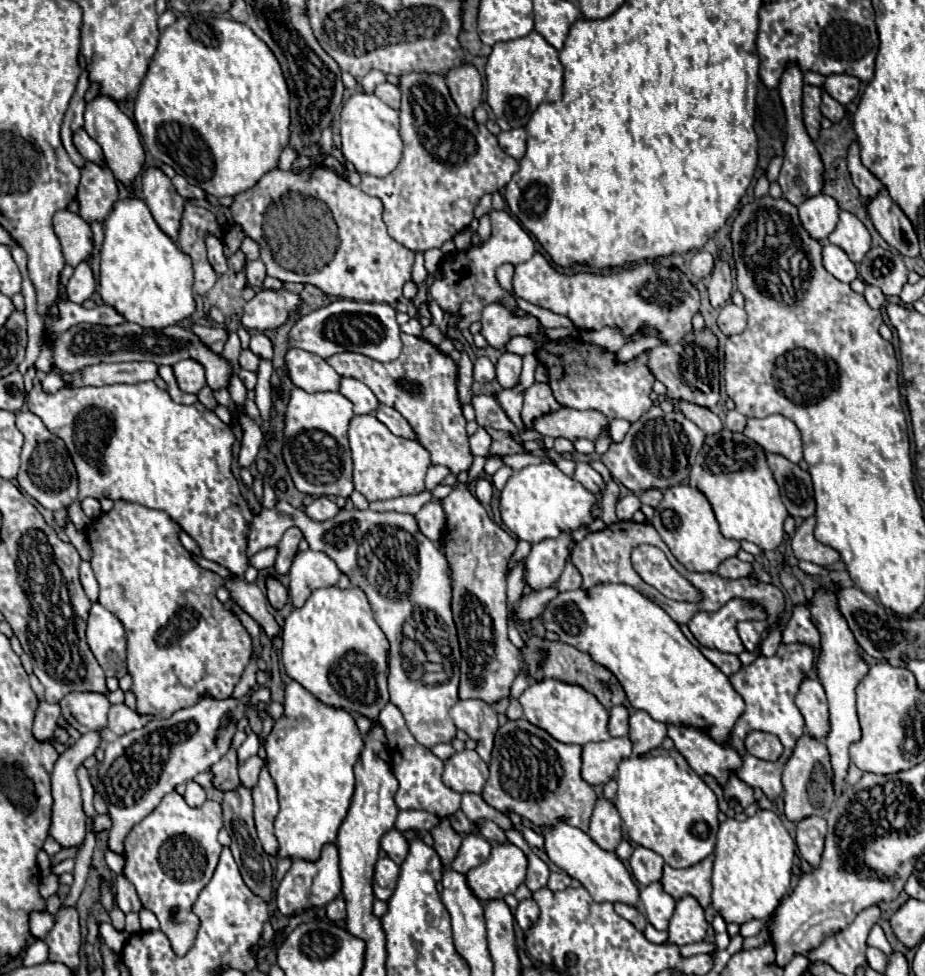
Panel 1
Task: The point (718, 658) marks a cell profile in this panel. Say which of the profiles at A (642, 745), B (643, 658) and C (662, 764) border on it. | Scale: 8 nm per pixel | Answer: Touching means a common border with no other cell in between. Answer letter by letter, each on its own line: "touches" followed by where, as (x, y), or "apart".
A: apart
B: touches (706, 657)
C: apart

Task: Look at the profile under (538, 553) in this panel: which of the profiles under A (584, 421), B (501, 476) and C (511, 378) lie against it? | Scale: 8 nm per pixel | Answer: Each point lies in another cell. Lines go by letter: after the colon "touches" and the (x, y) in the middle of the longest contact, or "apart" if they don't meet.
A: apart
B: apart
C: apart

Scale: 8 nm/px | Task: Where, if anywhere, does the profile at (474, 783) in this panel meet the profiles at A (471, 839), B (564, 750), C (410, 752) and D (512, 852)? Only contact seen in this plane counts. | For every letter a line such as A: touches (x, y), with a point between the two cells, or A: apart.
A: apart
B: touches (487, 779)
C: touches (445, 783)
D: apart

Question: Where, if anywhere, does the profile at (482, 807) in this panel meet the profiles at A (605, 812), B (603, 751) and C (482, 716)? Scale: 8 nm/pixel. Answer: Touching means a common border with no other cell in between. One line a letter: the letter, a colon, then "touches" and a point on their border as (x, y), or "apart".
A: apart
B: apart
C: apart

